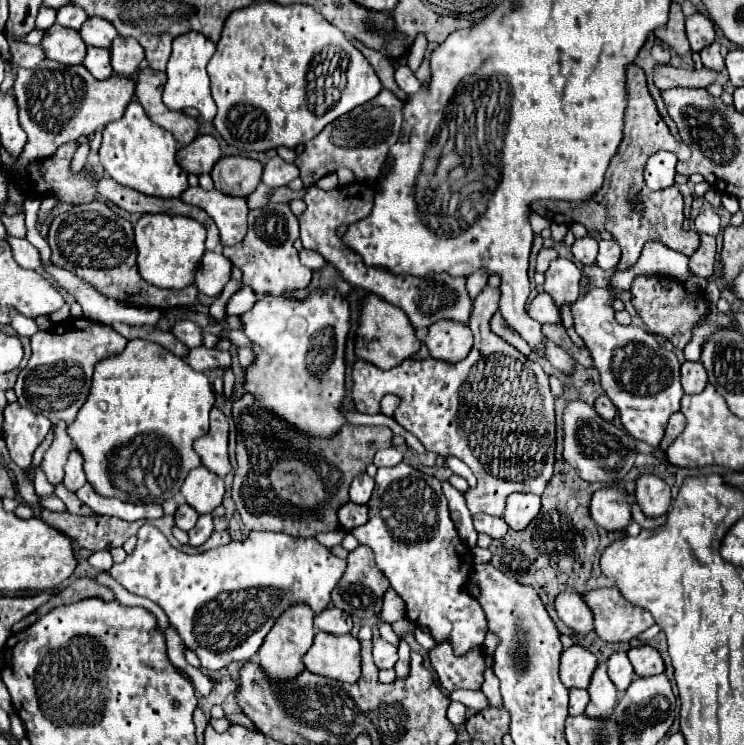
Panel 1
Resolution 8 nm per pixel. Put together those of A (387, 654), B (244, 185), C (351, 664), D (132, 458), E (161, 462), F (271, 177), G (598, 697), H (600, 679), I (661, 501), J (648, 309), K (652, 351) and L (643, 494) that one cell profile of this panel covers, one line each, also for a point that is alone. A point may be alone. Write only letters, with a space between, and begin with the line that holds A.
A
B
C
D E
F
G H
I L
J
K

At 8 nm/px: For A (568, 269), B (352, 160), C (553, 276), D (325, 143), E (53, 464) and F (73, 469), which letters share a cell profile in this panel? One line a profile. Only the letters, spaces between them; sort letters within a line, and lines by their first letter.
A C
B D
E
F

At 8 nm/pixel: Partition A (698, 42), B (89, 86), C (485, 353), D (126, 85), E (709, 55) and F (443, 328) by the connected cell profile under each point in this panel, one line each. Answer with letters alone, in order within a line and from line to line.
A
B D
C
E
F

